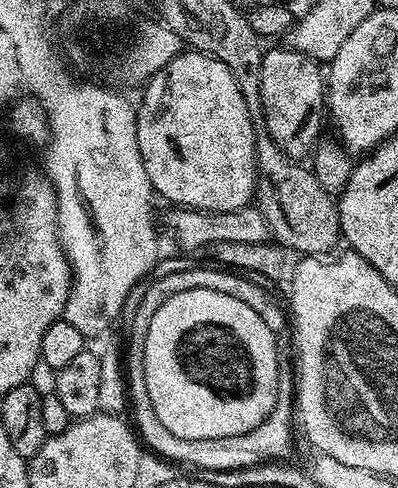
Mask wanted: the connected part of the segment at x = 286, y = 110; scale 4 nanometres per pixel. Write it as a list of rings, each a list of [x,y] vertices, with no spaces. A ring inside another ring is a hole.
[[[290,48],[267,50],[260,70],[261,106],[265,124],[275,146],[288,158],[303,160],[320,141],[319,129],[325,126],[325,78],[320,63]]]

